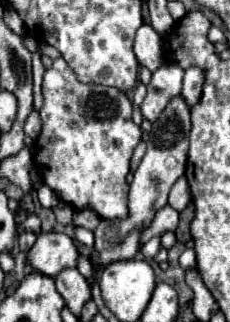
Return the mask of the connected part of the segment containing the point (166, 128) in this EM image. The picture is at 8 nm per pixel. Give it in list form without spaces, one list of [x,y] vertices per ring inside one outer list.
[[[182,97],[170,99],[158,121],[152,123],[148,137],[148,151],[134,173],[128,193],[128,215],[124,219],[102,219],[94,229],[94,247],[90,253],[90,263],[94,269],[106,267],[112,261],[132,259],[140,251],[140,235],[148,227],[154,215],[168,205],[168,193],[172,185],[184,175],[188,159],[188,133],[190,133],[190,111]]]

